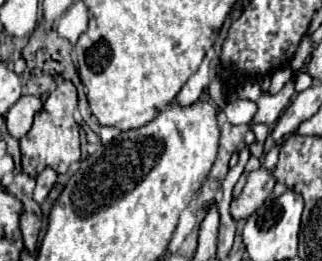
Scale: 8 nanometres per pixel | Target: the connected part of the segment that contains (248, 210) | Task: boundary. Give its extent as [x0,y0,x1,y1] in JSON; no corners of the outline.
[231,168,275,220]

